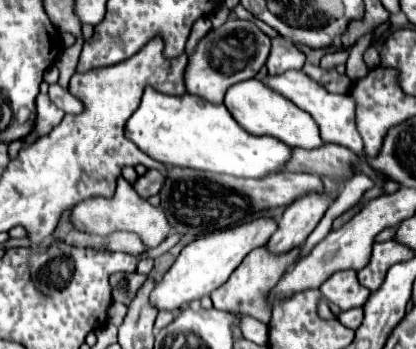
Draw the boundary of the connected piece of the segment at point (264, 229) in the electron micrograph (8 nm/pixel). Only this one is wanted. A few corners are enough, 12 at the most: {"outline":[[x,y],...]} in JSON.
{"outline":[[256,219],[186,245],[150,295],[178,311],[220,285],[274,233]]}

